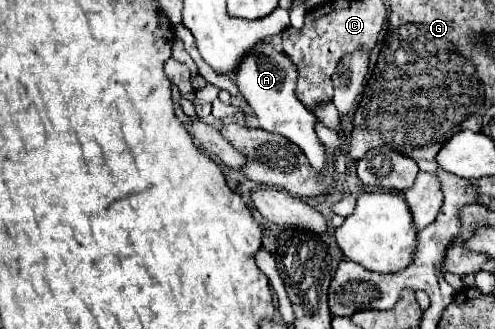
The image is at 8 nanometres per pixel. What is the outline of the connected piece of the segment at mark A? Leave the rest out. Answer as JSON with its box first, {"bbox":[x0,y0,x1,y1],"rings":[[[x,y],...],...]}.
{"bbox":[235,40,327,174],"rings":[[[263,40],[263,44],[257,44],[257,48],[249,52],[249,56],[245,56],[245,60],[241,60],[241,64],[237,66],[235,82],[247,104],[257,114],[259,126],[267,132],[285,136],[287,140],[297,144],[309,158],[311,166],[323,174],[327,158],[325,158],[325,146],[319,142],[315,134],[317,118],[295,96],[297,66],[283,54],[283,50],[275,48],[273,40]]]}

